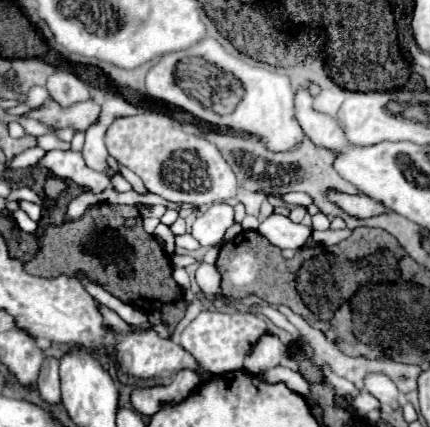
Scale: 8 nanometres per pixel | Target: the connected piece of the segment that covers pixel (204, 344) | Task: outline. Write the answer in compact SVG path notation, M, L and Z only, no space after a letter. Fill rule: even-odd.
M206 310L202 312L180 336L180 346L194 356L200 368L212 374L224 374L228 370L242 370L242 362L246 352L258 342L258 338L266 332L264 320L252 314L240 312L218 312Z

